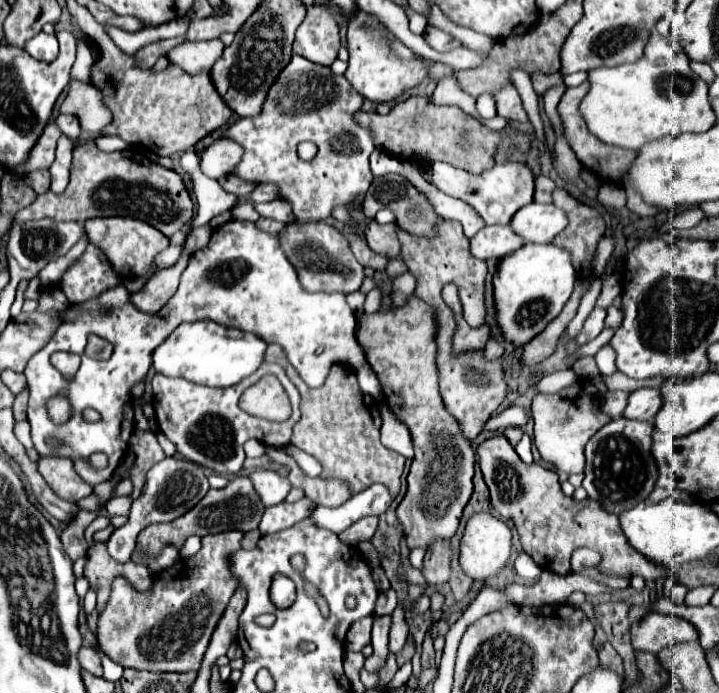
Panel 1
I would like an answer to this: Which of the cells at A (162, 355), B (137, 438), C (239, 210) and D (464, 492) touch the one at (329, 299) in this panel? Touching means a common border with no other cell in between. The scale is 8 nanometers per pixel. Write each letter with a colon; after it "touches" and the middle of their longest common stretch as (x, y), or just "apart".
A: touches (226, 326)
B: touches (129, 438)
C: touches (243, 220)
D: touches (375, 375)

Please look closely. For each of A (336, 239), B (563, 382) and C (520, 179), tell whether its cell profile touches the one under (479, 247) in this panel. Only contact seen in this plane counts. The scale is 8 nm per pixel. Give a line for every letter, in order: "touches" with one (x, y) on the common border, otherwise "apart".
A: apart
B: apart
C: touches (497, 223)

